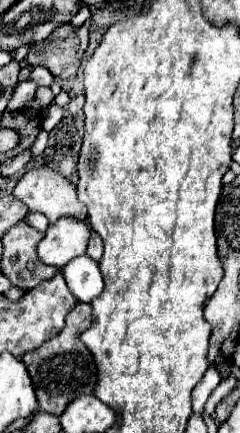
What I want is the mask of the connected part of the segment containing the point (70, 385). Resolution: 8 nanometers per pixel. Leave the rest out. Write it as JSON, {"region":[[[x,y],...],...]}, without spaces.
{"region":[[[78,302],[74,306],[74,310],[66,316],[66,328],[56,338],[44,342],[40,348],[22,356],[22,360],[30,372],[30,378],[34,382],[38,410],[60,416],[74,398],[78,398],[82,394],[94,394],[96,380],[98,380],[96,362],[92,358],[92,352],[80,340],[80,334],[90,324],[92,324],[92,306]]]}

